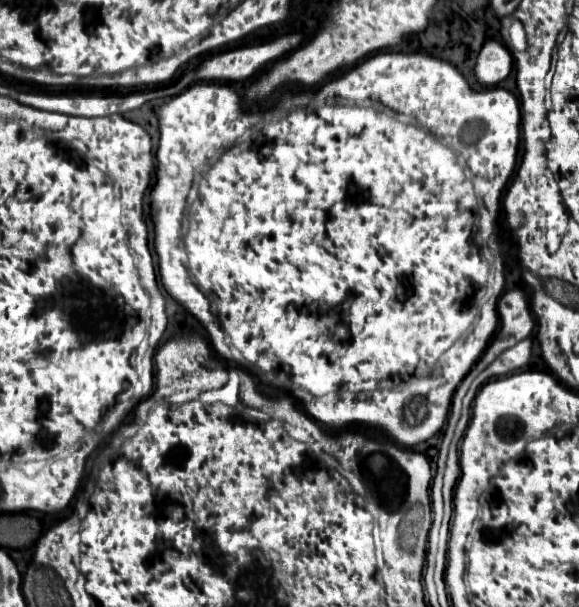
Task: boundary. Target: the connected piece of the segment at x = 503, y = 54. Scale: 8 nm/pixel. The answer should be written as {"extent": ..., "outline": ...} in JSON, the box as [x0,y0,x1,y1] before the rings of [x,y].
{"extent":[476,40,512,86],"outline":[[[488,40],[478,54],[476,62],[476,78],[482,86],[496,86],[502,82],[512,70],[512,54],[498,40]]]}

